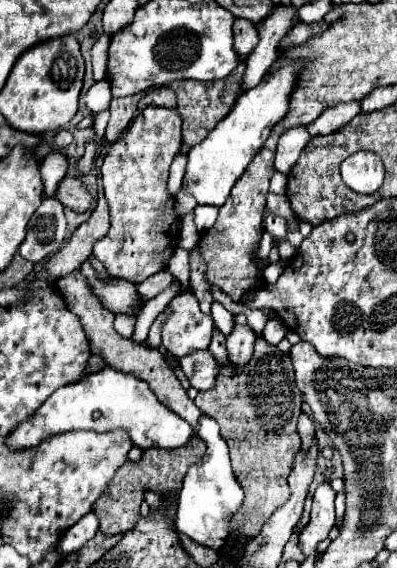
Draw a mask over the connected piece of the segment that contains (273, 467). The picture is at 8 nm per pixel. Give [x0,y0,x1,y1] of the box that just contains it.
[194,330,301,542]

